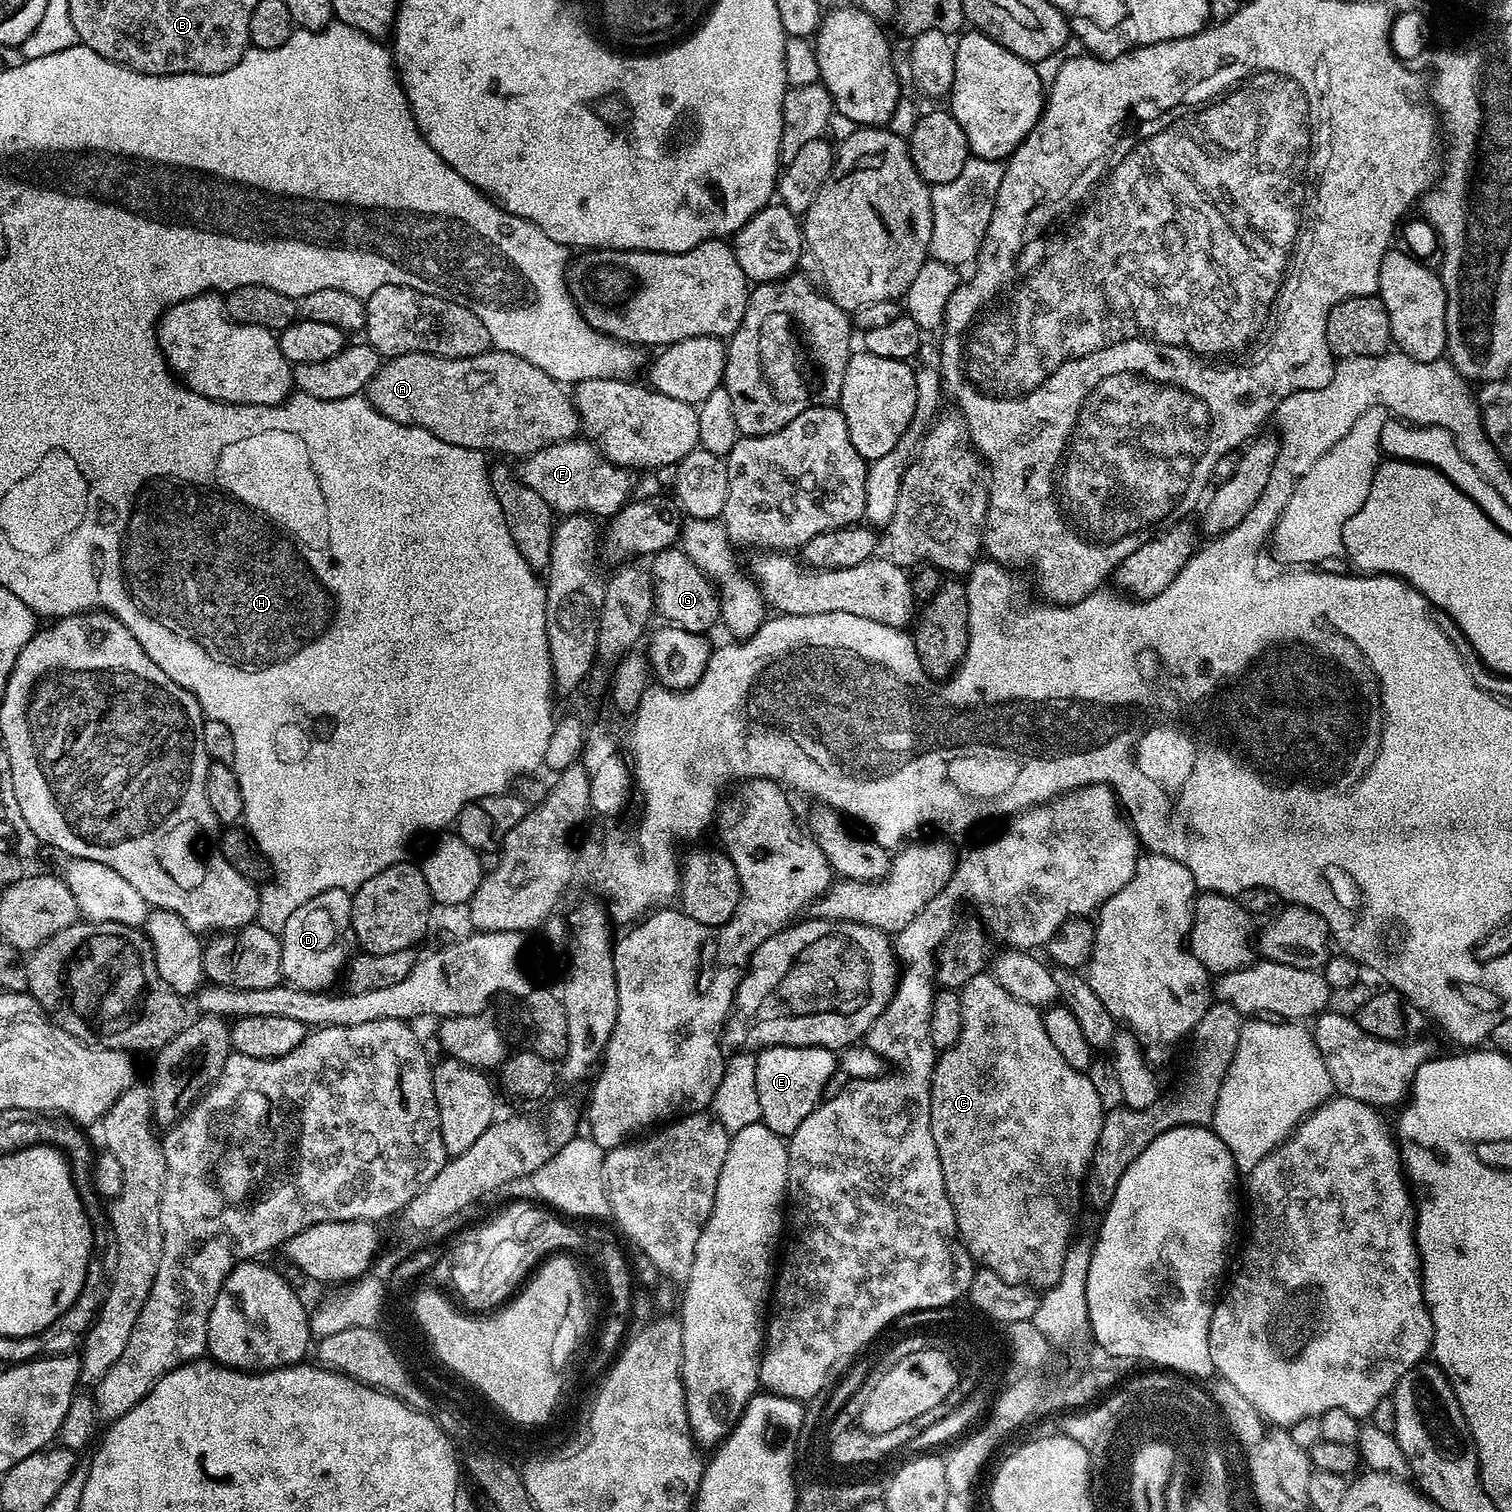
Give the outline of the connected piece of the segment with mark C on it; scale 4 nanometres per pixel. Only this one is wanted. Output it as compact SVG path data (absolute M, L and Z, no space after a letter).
M985 970L978 978L971 980L960 992L962 1002L962 1034L954 1046L943 1049L937 1055L936 1069L932 1074L932 1129L934 1130L934 1146L938 1146L938 1158L942 1162L942 1178L946 1186L946 1194L952 1203L956 1228L960 1239L971 1254L973 1261L981 1267L993 1269L1004 1280L1013 1283L1031 1282L1033 1287L1051 1288L1061 1276L1061 1268L1065 1254L1072 1242L1074 1216L1078 1206L1082 1204L1082 1189L1085 1177L1092 1164L1092 1155L1098 1146L1098 1138L1102 1134L1102 1122L1106 1109L1094 1091L1094 1082L1085 1073L1074 1070L1062 1054L1058 1054L1054 1042L1050 1042L1050 1034L1046 1034L1044 1017L1034 1007L1018 998L1014 998L996 981L991 971Z

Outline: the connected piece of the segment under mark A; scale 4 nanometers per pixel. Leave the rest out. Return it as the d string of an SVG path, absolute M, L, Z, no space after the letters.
M489 350L482 354L478 354L474 358L442 358L441 356L422 354L421 352L393 356L385 359L383 363L381 363L380 369L374 374L374 378L367 386L366 395L369 402L371 402L382 415L386 418L390 418L394 422L405 424L411 428L421 428L430 434L434 434L438 438L442 438L442 442L450 442L454 446L466 446L470 450L478 450L485 454L501 452L501 454L504 455L501 457L504 458L512 458L508 456L516 456L515 458L529 456L551 444L557 444L563 440L571 440L581 431L580 416L576 412L575 406L572 404L572 397L569 389L565 387L565 385L557 382L554 378L550 378L550 374L546 374L546 370L538 370L538 366L526 362L526 358L518 358L518 354L510 354L509 352Z

